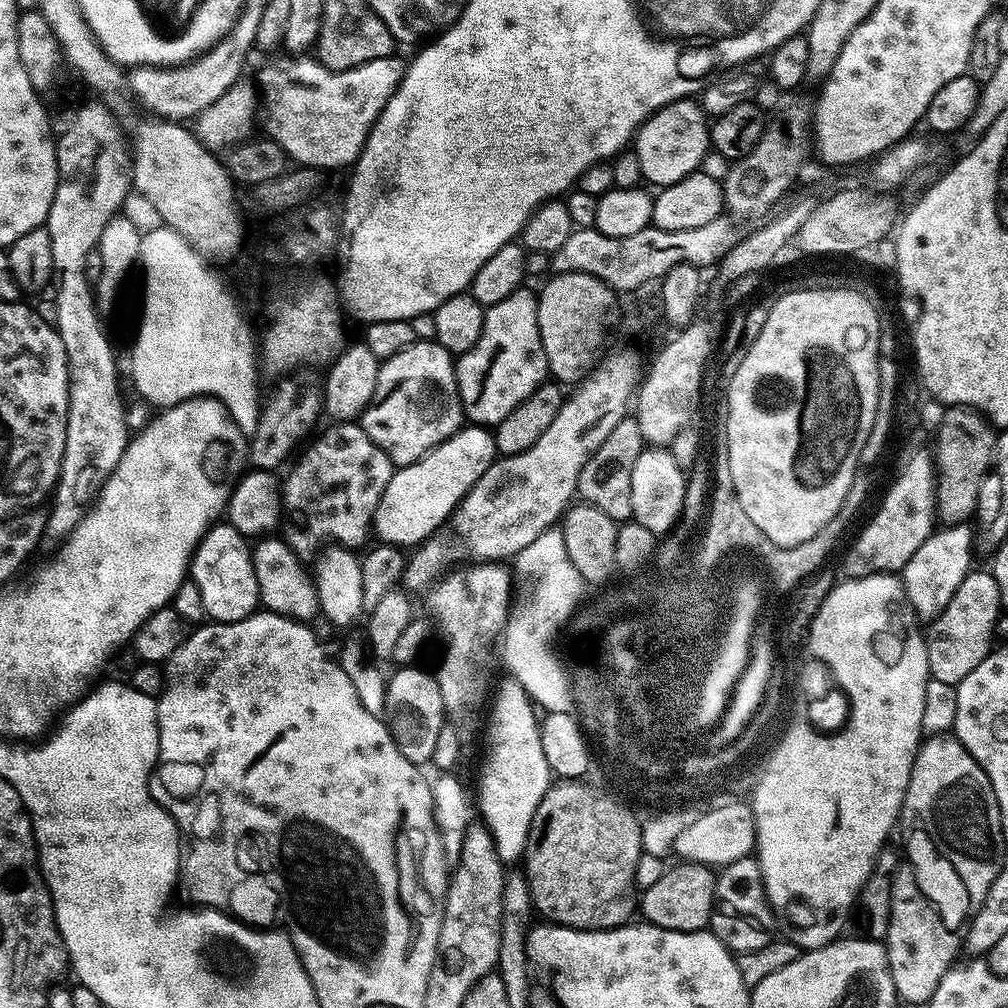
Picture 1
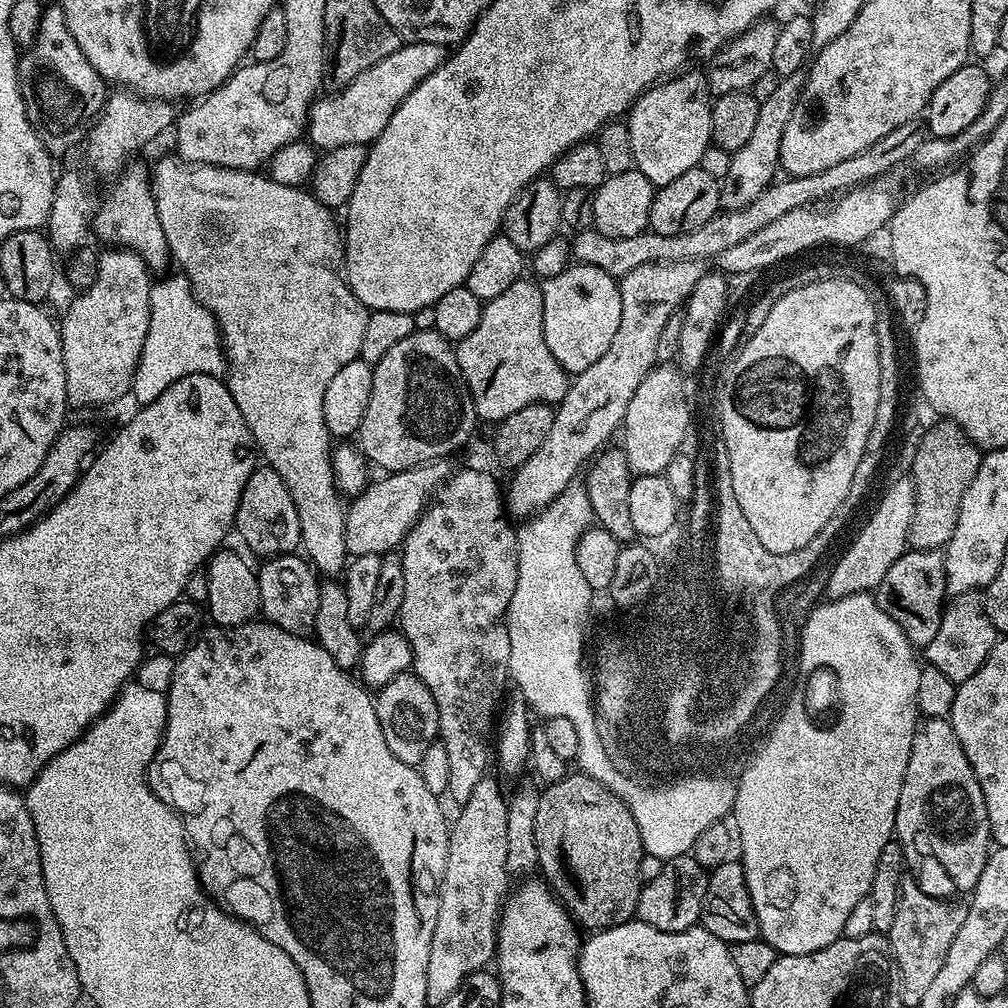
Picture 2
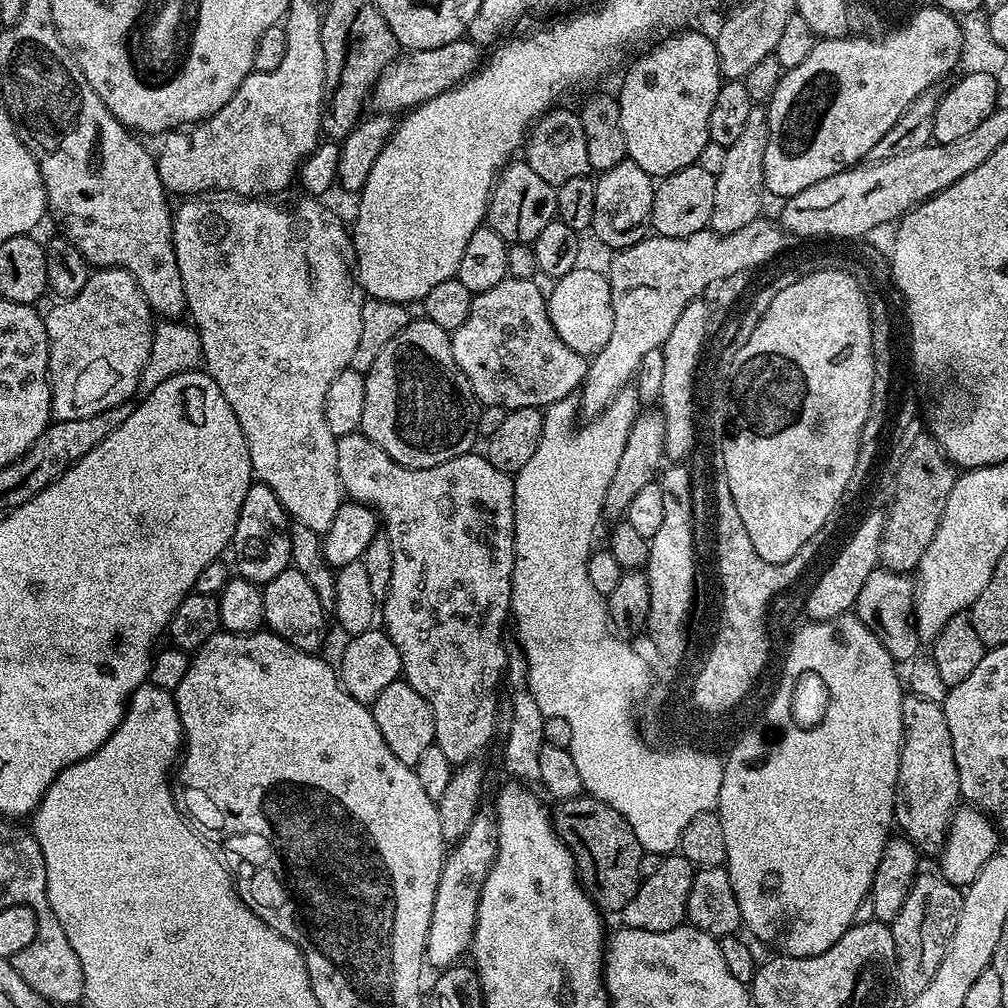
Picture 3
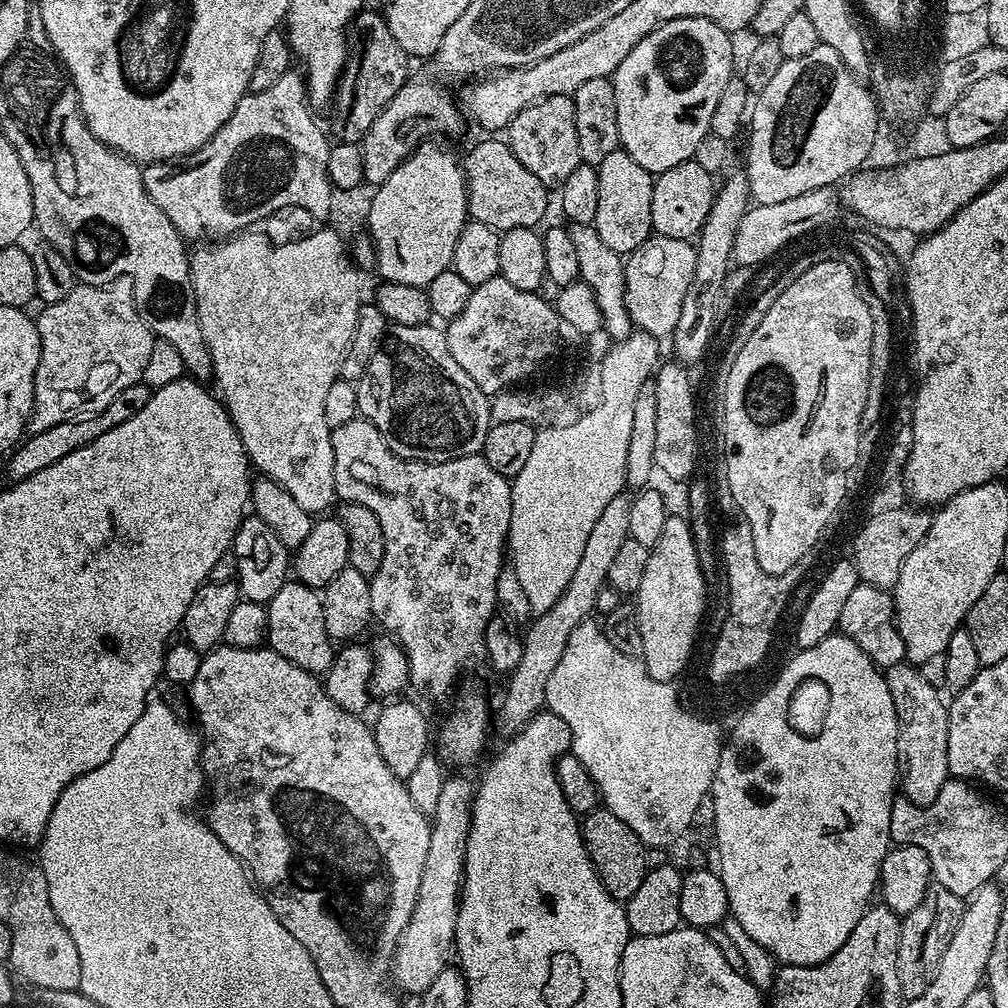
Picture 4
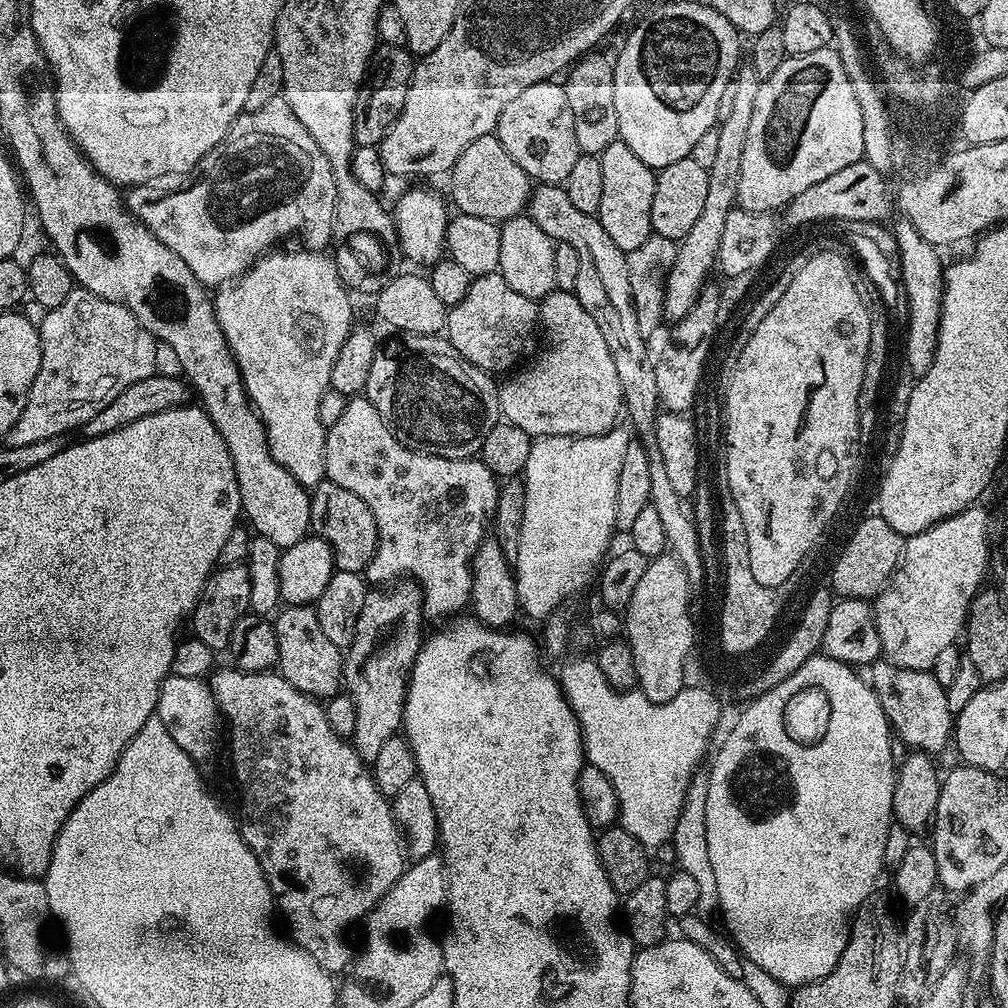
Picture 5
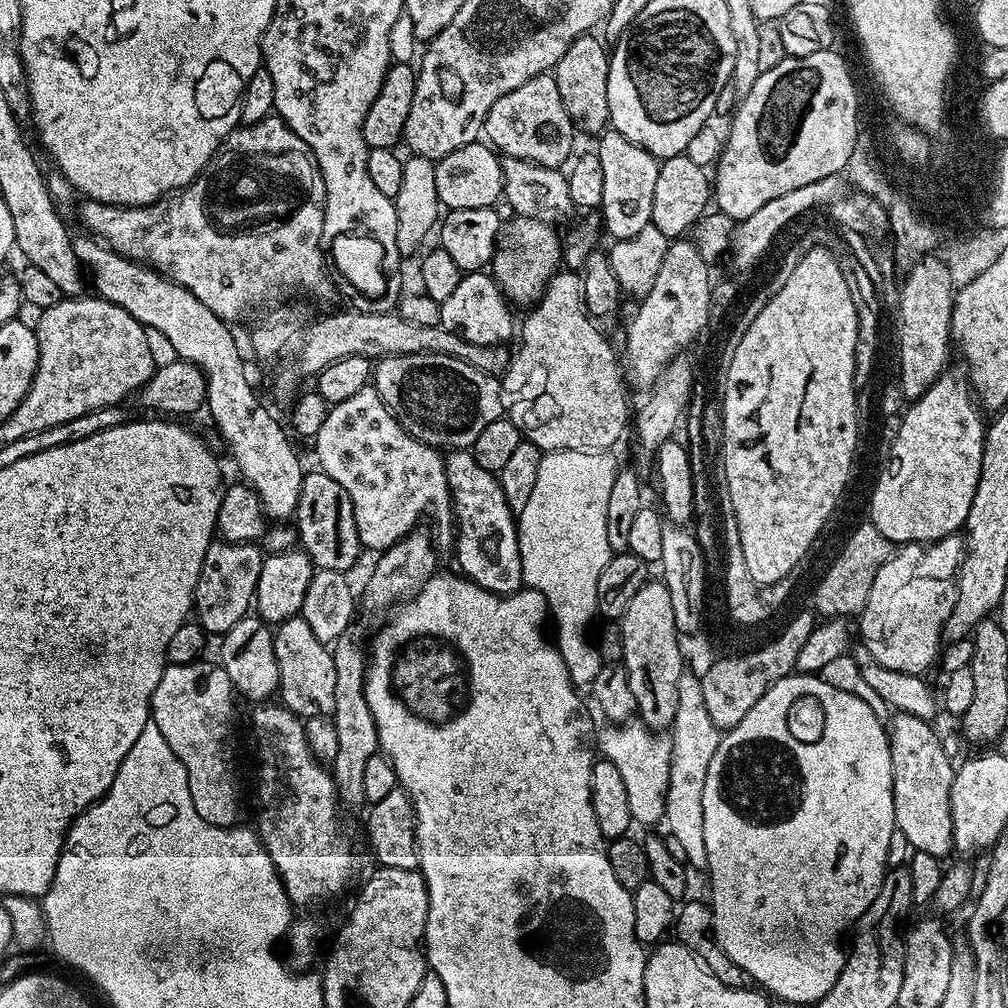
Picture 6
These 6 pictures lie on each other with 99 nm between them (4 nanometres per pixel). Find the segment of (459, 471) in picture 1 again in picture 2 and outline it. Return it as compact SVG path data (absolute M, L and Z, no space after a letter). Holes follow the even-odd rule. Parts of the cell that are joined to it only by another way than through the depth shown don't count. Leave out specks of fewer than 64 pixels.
M447 459L432 460L428 464L418 465L417 468L408 468L405 472L381 475L381 480L373 479L368 487L347 505L344 513L344 533L349 557L362 554L374 554L381 557L386 552L397 551L408 536L408 531L416 524L417 518L424 513L424 509L435 497L440 485L448 479L450 475L448 463Z

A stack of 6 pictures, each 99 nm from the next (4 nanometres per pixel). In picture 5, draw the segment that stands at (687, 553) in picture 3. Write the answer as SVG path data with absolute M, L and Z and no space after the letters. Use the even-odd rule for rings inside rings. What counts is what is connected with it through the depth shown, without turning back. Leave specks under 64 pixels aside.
M671 554L649 559L646 574L638 578L628 607L622 612L622 632L631 647L639 691L652 703L668 703L686 685L680 659L688 646L691 628L684 611L685 597L694 592L686 570Z

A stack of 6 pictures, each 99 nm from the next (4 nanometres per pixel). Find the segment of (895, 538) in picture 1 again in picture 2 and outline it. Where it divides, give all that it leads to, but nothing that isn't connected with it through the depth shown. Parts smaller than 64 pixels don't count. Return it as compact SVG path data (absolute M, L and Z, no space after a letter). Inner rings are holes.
M896 484L887 499L882 499L880 510L875 519L864 528L863 536L856 542L855 547L844 557L840 567L830 574L826 591L828 600L841 600L859 592L871 593L872 588L880 588L886 578L886 570L894 566L894 562L909 547L908 531L914 518L916 495L912 484Z

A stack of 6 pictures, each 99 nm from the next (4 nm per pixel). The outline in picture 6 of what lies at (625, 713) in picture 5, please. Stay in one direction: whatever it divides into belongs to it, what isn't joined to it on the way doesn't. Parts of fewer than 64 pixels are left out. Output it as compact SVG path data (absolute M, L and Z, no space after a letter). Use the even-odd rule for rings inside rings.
M631 720L621 725L611 725L598 736L598 748L601 755L612 762L621 771L622 782L629 795L630 810L635 823L652 824L663 819L669 768L671 764L671 737L653 733L639 721Z

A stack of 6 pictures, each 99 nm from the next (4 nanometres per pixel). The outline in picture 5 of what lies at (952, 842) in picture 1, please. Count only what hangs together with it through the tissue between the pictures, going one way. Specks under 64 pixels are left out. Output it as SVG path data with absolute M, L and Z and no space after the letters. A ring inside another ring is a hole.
M881 658L870 666L870 672L872 689L876 692L878 702L882 702L882 710L899 743L901 740L902 743L909 744L909 749L929 754L937 754L936 752L942 751L947 744L949 747L954 714L950 706L946 706L945 688L934 679L931 671L906 670Z

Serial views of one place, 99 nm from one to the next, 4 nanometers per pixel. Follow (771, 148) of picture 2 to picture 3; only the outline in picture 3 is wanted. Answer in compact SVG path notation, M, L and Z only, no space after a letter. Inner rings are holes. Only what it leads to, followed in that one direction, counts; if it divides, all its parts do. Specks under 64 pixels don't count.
M753 106L750 116L743 127L742 134L734 144L726 147L726 159L722 165L722 174L716 176L714 186L714 214L710 214L711 231L719 236L734 234L742 226L761 219L764 211L764 151L768 141L768 109L764 106Z

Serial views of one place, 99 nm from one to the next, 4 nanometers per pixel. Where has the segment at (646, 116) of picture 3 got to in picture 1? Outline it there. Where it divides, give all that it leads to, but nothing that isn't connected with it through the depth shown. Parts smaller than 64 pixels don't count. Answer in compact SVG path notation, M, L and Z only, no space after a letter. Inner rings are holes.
M689 98L687 100L675 100L660 109L636 131L634 137L634 151L638 162L642 165L644 180L649 185L663 186L673 184L682 178L686 178L694 171L697 171L702 162L702 158L709 152L709 127L710 120L703 108L700 106L699 99Z

